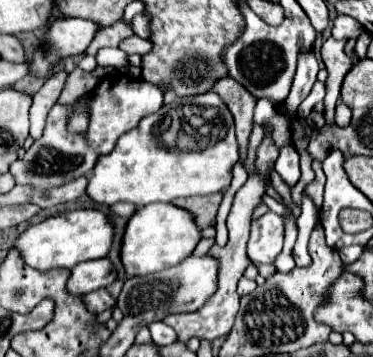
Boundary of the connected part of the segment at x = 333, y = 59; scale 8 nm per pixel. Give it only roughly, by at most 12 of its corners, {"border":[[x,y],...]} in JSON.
{"border":[[328,37],[320,51],[328,71],[324,115],[334,125],[334,107],[352,59],[346,39]]}

